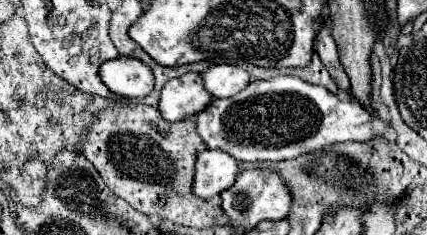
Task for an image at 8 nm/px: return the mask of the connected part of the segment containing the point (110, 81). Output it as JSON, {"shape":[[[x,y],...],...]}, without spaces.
{"shape":[[[117,57],[99,67],[101,81],[121,97],[145,97],[153,91],[153,71],[139,59]]]}

